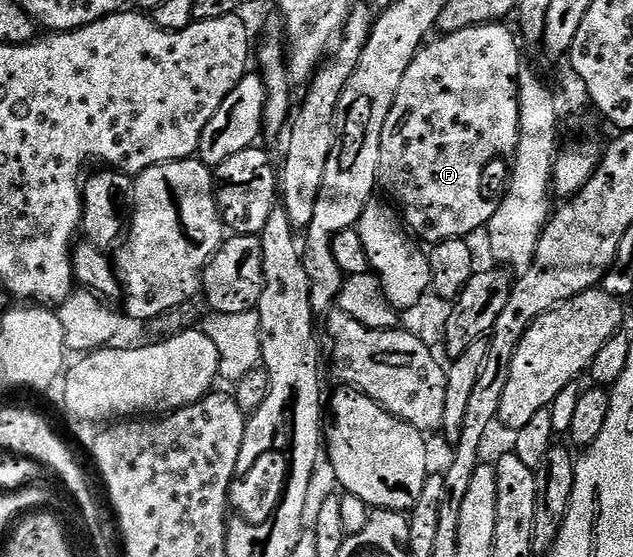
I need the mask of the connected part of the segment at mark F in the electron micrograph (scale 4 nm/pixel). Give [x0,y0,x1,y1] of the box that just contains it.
[379,24,523,244]

